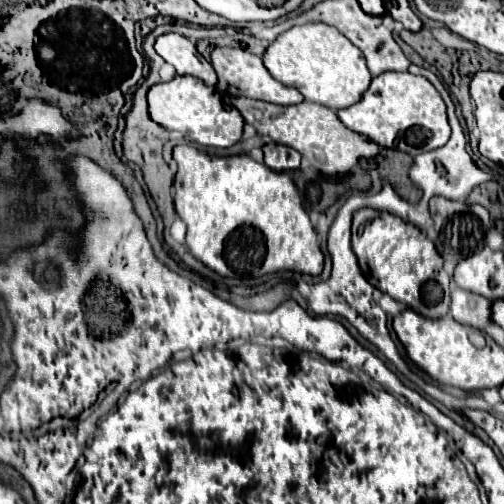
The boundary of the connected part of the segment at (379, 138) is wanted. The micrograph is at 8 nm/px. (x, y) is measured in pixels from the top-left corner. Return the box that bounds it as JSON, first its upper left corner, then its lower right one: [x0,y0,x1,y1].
[337,72,451,156]

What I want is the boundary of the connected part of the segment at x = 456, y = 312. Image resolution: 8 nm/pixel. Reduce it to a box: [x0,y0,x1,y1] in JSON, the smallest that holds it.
[449,288,493,330]

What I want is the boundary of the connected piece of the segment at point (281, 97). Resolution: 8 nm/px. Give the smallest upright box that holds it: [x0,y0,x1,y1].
[211,48,303,106]

